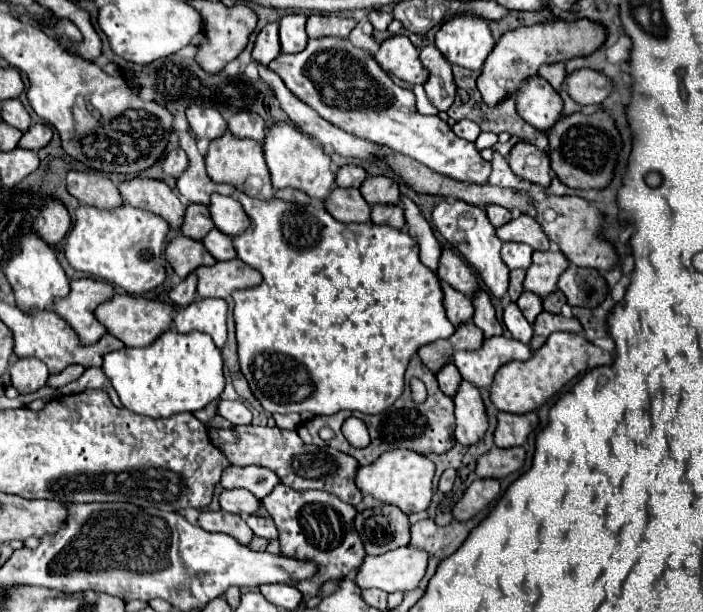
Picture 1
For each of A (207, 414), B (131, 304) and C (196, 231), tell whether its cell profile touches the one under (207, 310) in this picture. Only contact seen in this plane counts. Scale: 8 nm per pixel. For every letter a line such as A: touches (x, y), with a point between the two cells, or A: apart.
A: apart
B: touches (173, 318)
C: apart

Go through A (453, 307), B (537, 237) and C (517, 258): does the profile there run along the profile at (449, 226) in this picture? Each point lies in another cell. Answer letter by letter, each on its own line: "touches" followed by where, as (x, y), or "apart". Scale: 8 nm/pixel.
A: apart
B: touches (497, 235)
C: touches (502, 259)

